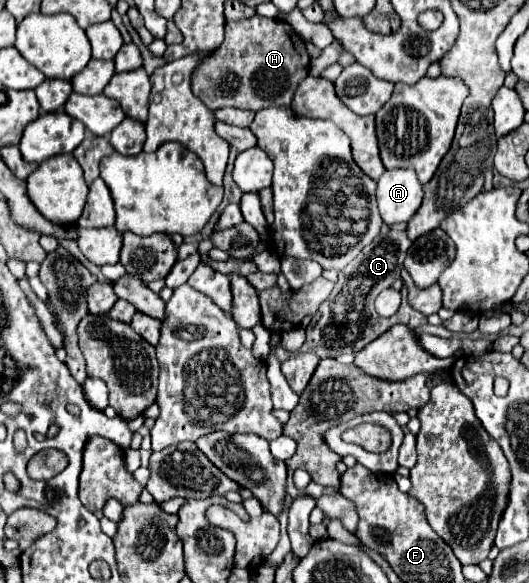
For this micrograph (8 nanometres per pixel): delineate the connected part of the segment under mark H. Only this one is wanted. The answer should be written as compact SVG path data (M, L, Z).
M250 17L226 23L222 47L194 71L192 91L210 111L222 107L260 111L272 105L290 105L298 83L308 71L310 57L304 39L288 23Z

